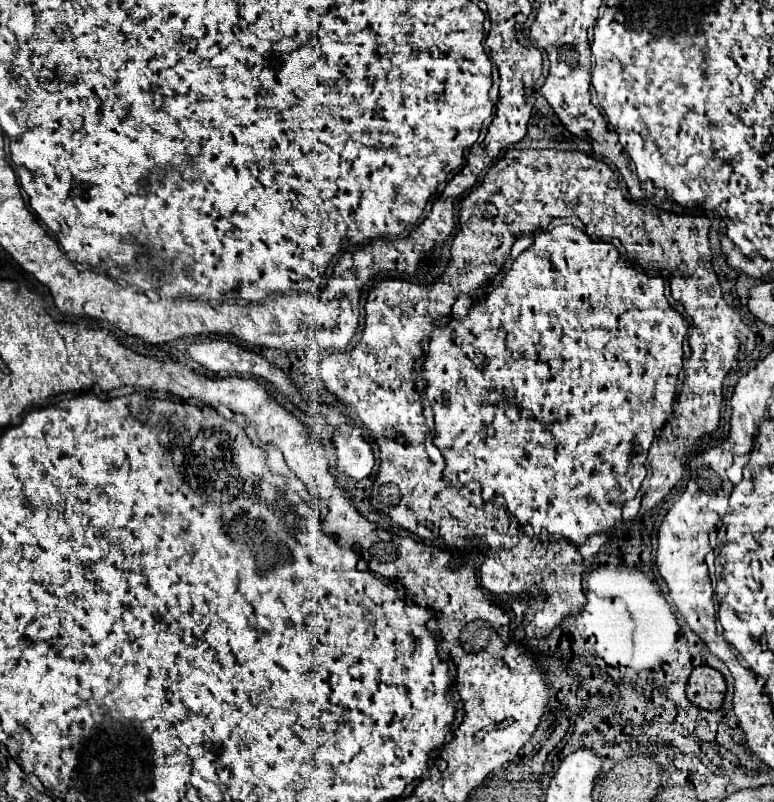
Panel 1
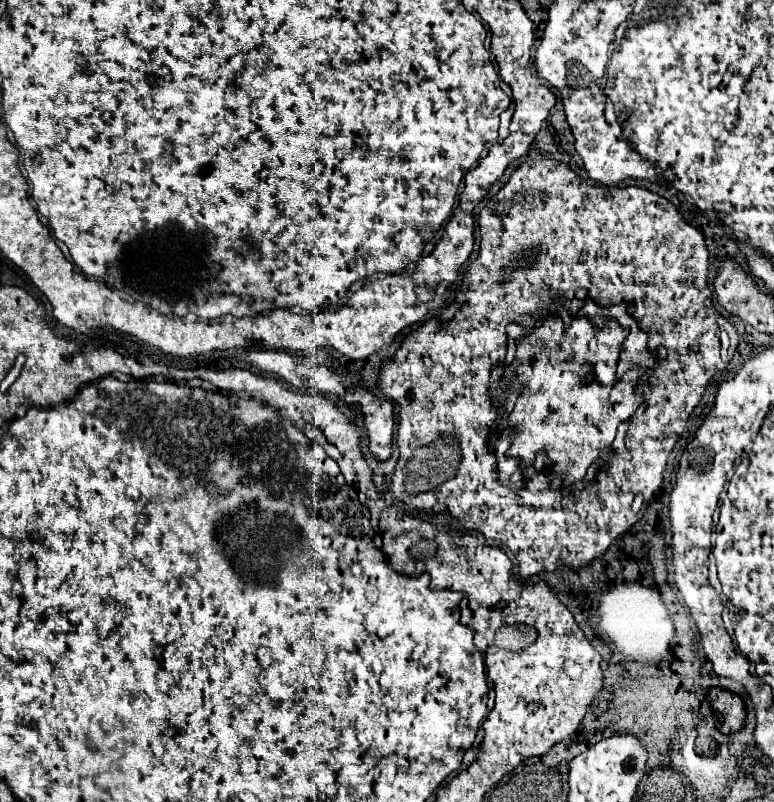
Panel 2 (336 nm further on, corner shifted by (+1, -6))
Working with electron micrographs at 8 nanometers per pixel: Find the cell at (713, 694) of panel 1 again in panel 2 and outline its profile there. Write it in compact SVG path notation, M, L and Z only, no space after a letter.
M712 688L708 692L708 698L712 702L716 726L722 734L734 734L744 728L746 706L738 694L730 690L722 690L722 688Z

